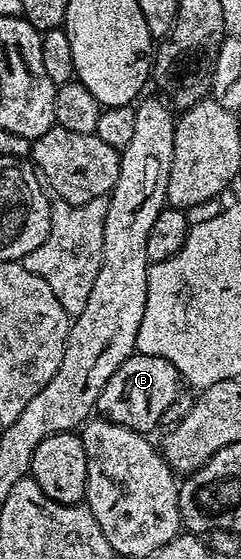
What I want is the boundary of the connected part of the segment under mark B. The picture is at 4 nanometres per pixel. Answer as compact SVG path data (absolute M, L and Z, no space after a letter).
M133 354L110 376L110 382L102 386L95 411L114 424L121 424L135 432L152 434L156 423L163 421L167 408L181 395L180 384L180 373L170 362L166 362L166 358Z

